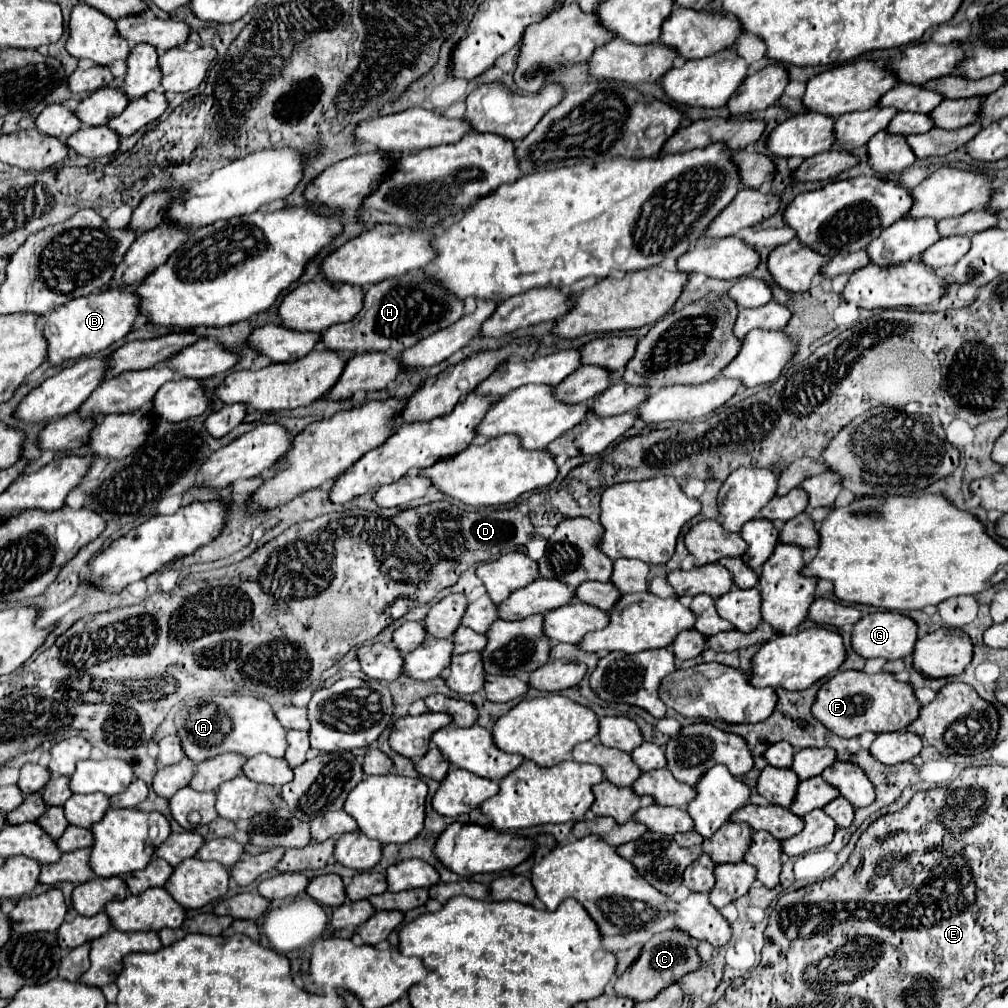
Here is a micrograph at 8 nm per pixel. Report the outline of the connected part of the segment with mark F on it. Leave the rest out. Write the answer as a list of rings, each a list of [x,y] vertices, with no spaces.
[[[865,671],[837,673],[821,685],[811,705],[815,719],[839,737],[857,737],[865,731],[877,735],[881,731],[901,731],[919,715],[919,709],[921,707],[913,695],[913,689],[907,683],[895,681],[895,677],[889,673],[869,675]]]

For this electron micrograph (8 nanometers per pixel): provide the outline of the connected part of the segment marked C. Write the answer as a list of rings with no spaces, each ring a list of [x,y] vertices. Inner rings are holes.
[[[663,931],[653,935],[645,947],[641,957],[629,967],[621,977],[617,977],[615,983],[615,995],[629,997],[635,1003],[649,1001],[653,995],[657,995],[663,987],[675,983],[679,977],[683,977],[687,971],[695,971],[699,967],[699,955],[695,951],[695,939],[687,939],[687,935],[679,935],[679,931]]]

